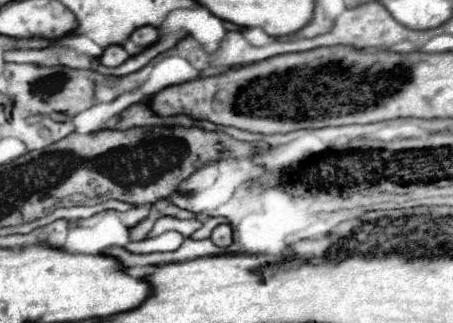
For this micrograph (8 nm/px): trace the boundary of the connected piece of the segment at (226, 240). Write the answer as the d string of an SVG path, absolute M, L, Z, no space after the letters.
M219 225L213 229L211 233L211 241L217 245L217 247L229 247L233 243L233 229L231 225Z

